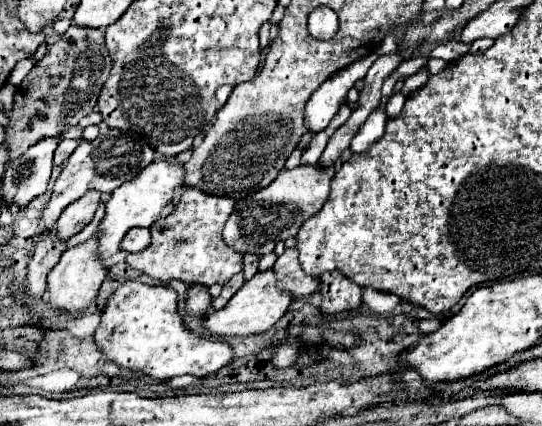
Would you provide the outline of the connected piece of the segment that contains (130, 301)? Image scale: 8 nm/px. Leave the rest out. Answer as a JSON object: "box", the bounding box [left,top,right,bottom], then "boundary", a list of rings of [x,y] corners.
{"box":[94,280,232,380],"boundary":[[[134,280],[120,284],[106,300],[100,326],[94,334],[102,356],[120,368],[146,374],[154,380],[168,380],[182,374],[202,378],[226,366],[232,360],[232,348],[220,340],[190,334],[182,326],[176,302],[178,298],[172,288],[146,286]]]}

